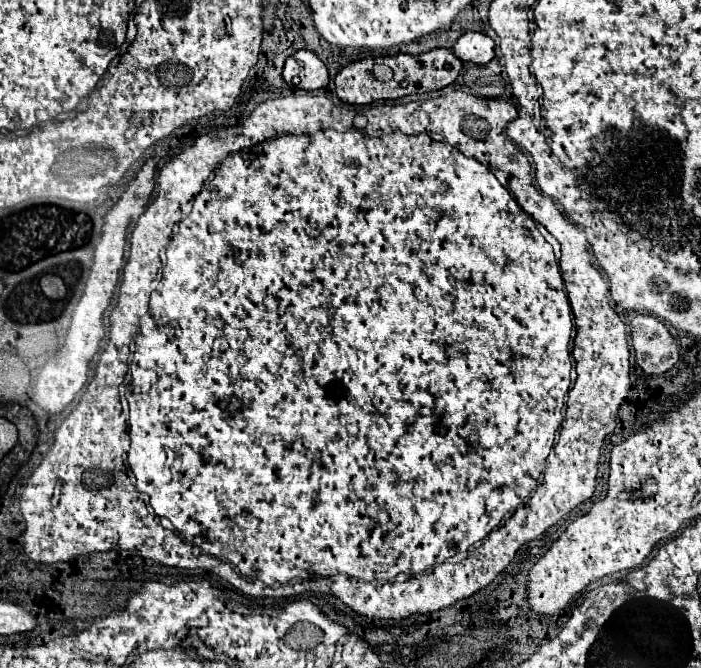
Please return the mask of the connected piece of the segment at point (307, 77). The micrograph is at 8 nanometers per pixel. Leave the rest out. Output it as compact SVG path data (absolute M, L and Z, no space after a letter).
M299 50L287 58L283 78L303 90L319 90L329 84L327 66L309 50Z

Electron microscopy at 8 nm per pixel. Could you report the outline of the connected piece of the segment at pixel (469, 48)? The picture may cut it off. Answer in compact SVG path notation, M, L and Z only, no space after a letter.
M465 32L453 46L453 52L457 58L463 62L473 62L473 64L487 64L495 58L493 52L493 40L481 32Z

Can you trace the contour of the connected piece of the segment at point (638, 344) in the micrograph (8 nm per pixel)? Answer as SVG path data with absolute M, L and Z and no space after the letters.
M635 316L631 320L631 340L635 362L645 374L663 374L679 360L679 344L667 326L655 316Z

